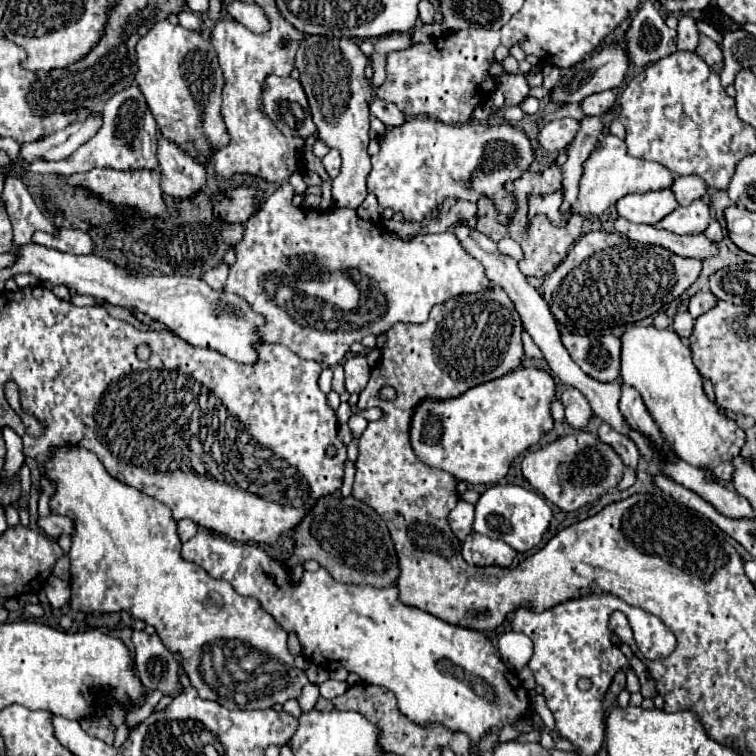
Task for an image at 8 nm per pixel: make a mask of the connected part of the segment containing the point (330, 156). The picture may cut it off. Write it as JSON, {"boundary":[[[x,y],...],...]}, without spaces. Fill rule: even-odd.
{"boundary":[[[331,149],[325,157],[323,157],[323,165],[327,169],[327,173],[331,177],[337,177],[339,175],[339,169],[341,169],[341,157],[339,157],[339,151],[337,149]]]}

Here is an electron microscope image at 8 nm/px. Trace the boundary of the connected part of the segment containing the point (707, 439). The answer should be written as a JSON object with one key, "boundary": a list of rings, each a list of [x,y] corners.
{"boundary":[[[629,325],[621,337],[621,379],[639,391],[647,411],[659,425],[663,439],[673,453],[699,469],[713,471],[723,461],[733,461],[745,443],[745,431],[711,401],[703,391],[703,377],[691,361],[691,351],[671,329],[655,329],[653,325]]]}

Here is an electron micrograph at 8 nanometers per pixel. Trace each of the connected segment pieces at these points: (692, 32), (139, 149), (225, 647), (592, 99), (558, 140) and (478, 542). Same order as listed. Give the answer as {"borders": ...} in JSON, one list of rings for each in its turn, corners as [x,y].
{"borders":[[[[689,13],[679,15],[679,25],[677,25],[677,49],[679,51],[695,51],[699,43],[699,29],[695,17]]],[[[133,83],[123,89],[123,93],[115,93],[103,107],[103,125],[99,133],[79,147],[71,157],[61,161],[33,161],[27,165],[33,173],[55,173],[55,175],[72,175],[87,172],[93,167],[109,167],[109,169],[153,169],[157,167],[157,125],[147,107],[147,101],[139,87]]],[[[59,447],[45,463],[47,475],[57,483],[51,513],[73,519],[75,533],[69,549],[71,599],[69,605],[83,613],[129,611],[157,629],[169,651],[183,655],[183,667],[201,699],[211,699],[227,709],[265,709],[287,699],[297,699],[309,683],[305,671],[293,665],[287,649],[287,631],[253,597],[239,595],[227,581],[213,579],[199,565],[181,557],[181,541],[171,509],[153,497],[113,479],[95,453],[83,447]]],[[[601,91],[595,95],[589,95],[581,107],[585,111],[585,115],[603,115],[609,111],[609,107],[615,103],[615,93],[613,91]]],[[[565,117],[549,121],[537,135],[537,141],[547,151],[563,151],[579,131],[579,121]]],[[[469,533],[462,543],[461,554],[469,565],[487,567],[487,565],[501,565],[501,567],[515,567],[519,563],[517,551],[511,549],[505,541],[491,539],[481,533]]]]}

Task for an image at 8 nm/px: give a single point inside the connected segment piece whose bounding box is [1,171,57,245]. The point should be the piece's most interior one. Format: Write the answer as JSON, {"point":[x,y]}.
{"point":[25,217]}

